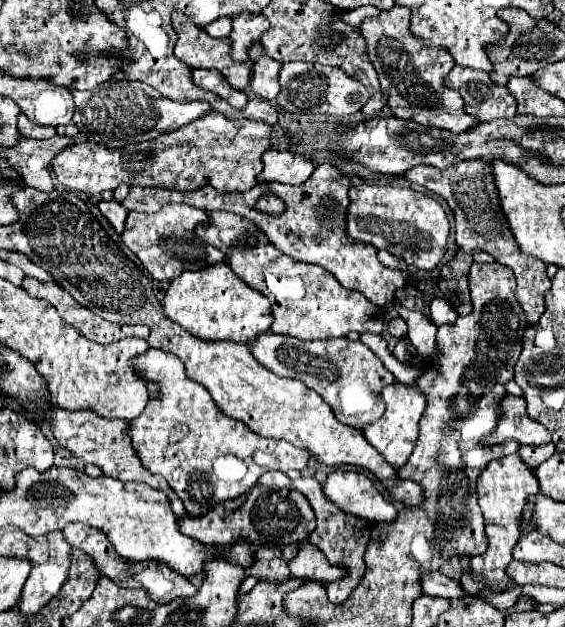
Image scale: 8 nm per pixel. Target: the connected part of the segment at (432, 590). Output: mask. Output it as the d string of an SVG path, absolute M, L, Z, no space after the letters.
M442 572L426 574L424 576L424 582L422 582L422 590L428 596L440 596L440 598L448 598L448 600L460 598L464 594L462 588L460 588L460 584L454 582L454 580L450 580Z

